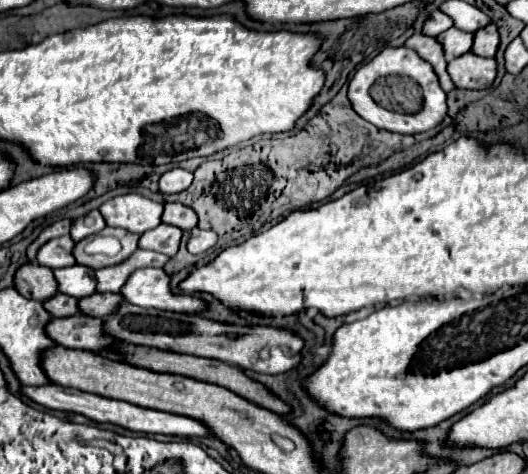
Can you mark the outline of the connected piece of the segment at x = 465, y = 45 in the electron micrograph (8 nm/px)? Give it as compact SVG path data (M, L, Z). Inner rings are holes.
M455 26L449 28L447 32L441 32L441 34L437 36L437 40L439 40L439 44L443 46L447 60L453 60L453 58L457 58L457 56L467 54L467 52L471 50L471 46L473 46L473 34L463 32L463 30L455 28Z

